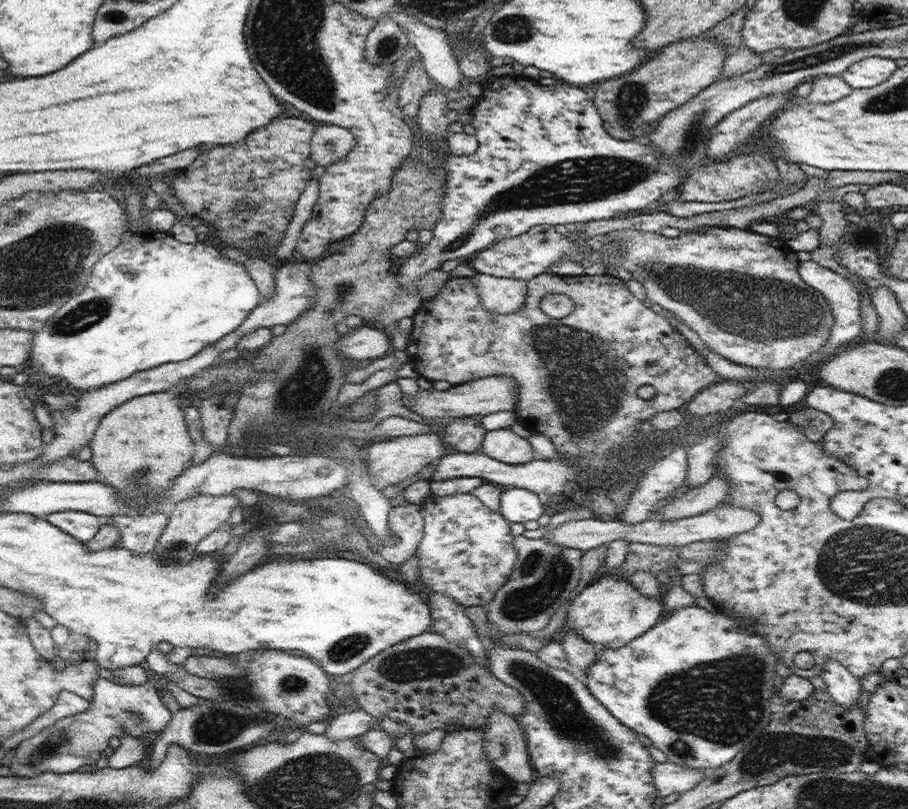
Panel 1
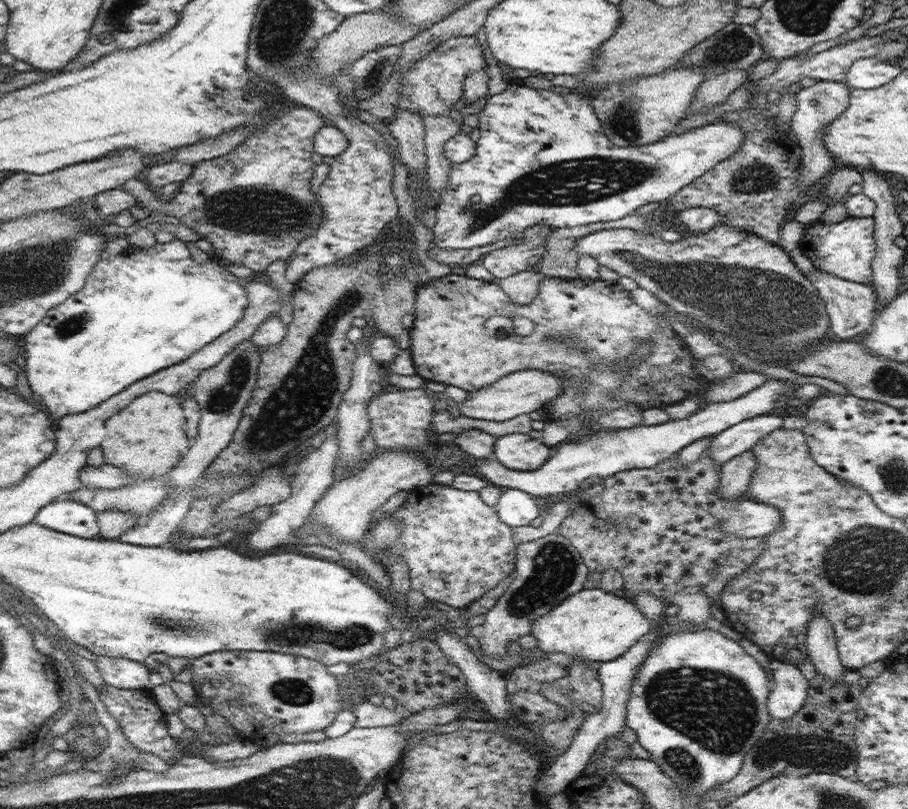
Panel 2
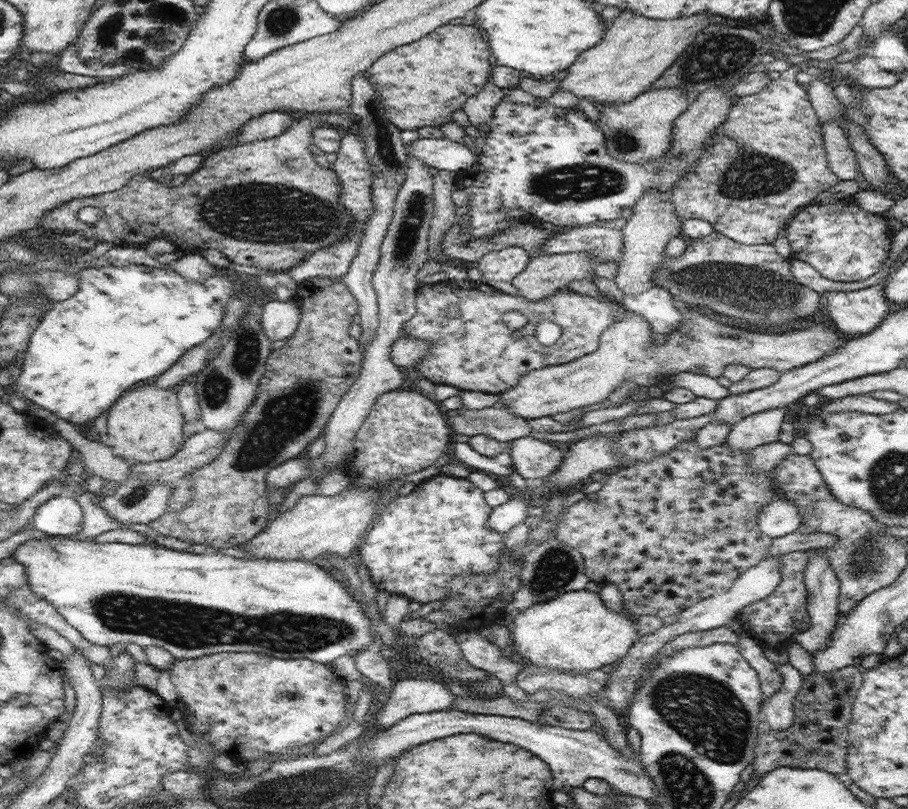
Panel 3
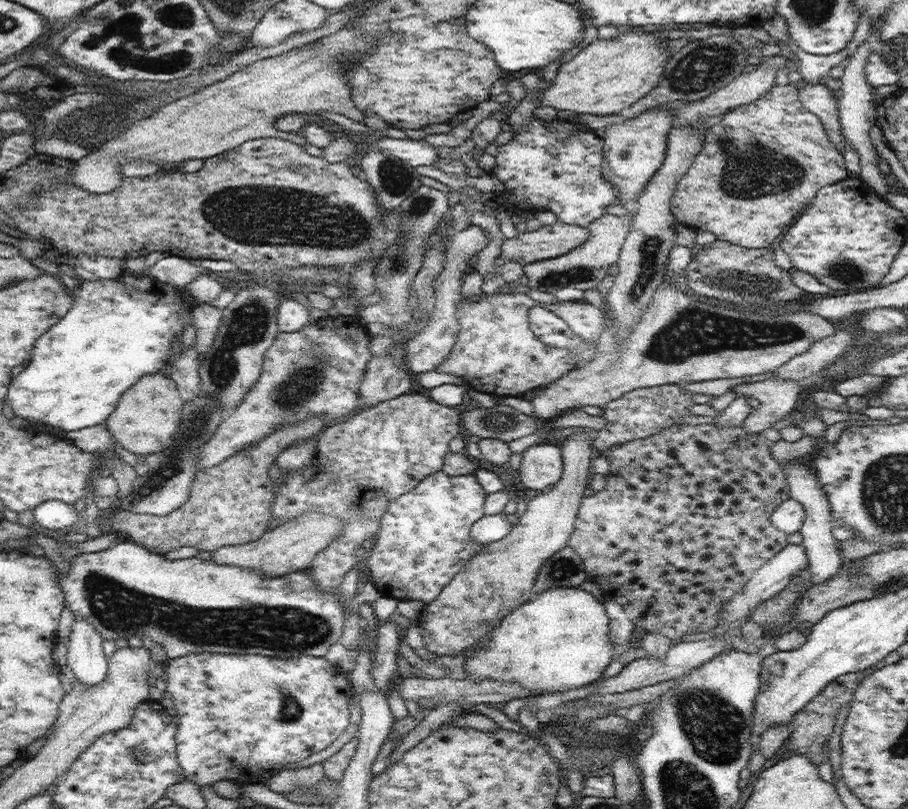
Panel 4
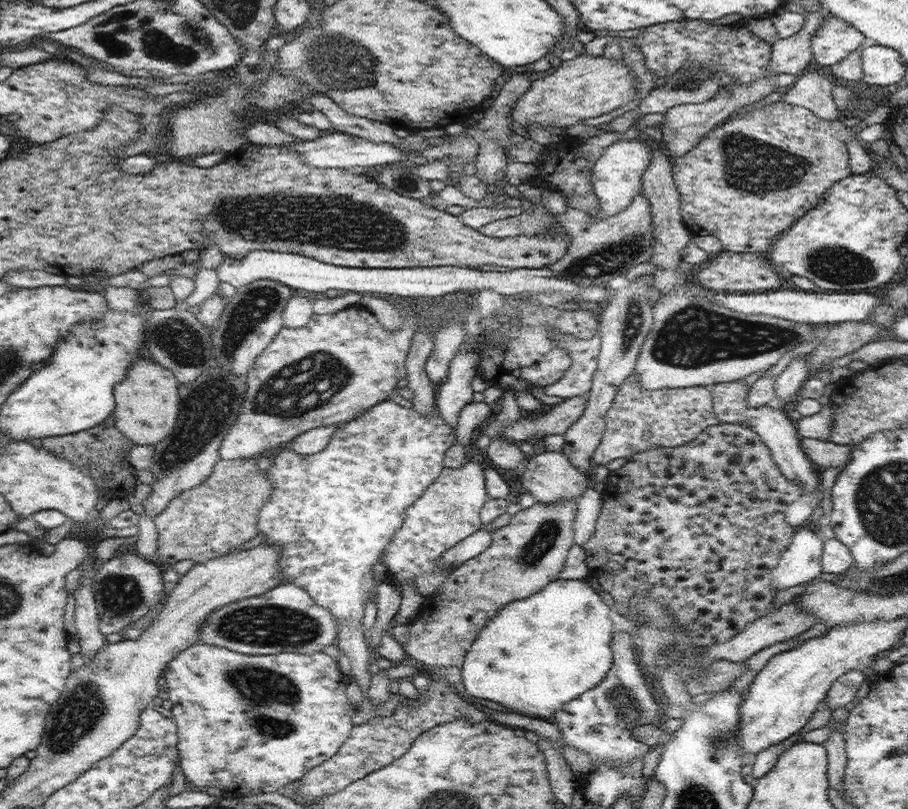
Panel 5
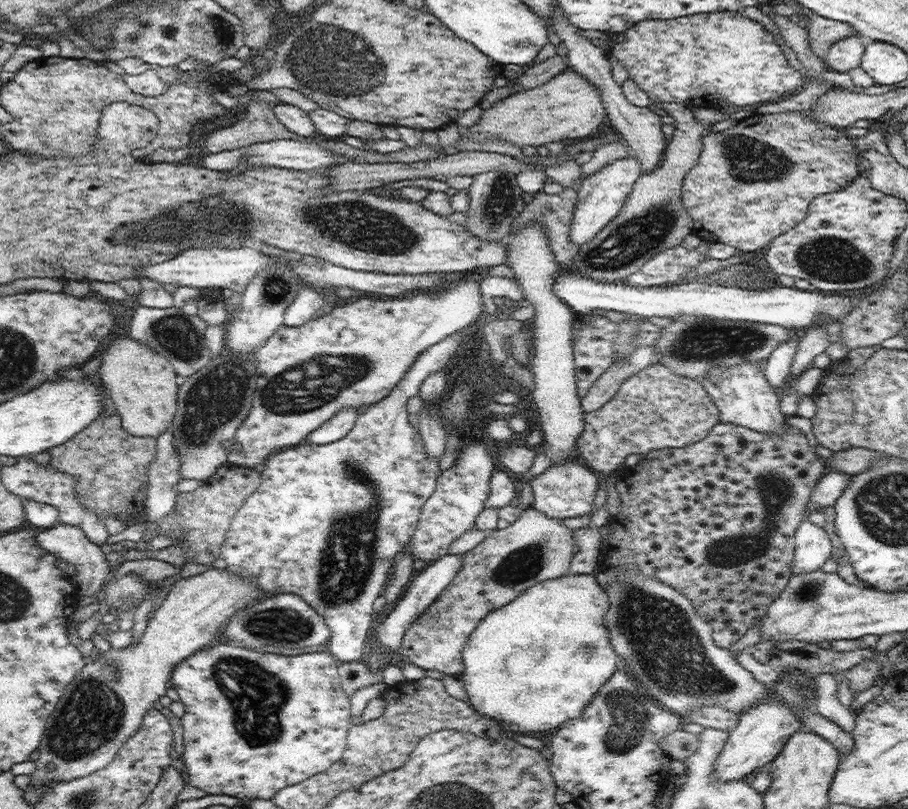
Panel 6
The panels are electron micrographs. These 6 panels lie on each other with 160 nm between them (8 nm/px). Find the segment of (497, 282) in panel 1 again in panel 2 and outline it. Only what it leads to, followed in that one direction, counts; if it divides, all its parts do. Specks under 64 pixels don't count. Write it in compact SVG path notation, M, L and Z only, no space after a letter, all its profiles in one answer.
M534 267L503 279L498 286L502 292L508 294L508 298L513 303L525 305L538 296L540 283L544 281L544 278L546 278L544 274L540 274L540 271Z

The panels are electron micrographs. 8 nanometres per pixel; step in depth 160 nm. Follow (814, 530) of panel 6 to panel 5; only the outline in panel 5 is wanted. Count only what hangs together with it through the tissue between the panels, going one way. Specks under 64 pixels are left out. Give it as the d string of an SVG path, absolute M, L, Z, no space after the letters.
M803 527L778 561L773 571L773 585L778 590L785 590L817 578L823 572L823 543L824 538L820 534Z

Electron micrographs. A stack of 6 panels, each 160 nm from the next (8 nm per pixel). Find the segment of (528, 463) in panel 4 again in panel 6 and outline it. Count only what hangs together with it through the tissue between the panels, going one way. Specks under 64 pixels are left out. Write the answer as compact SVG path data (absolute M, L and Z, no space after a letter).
M578 458L567 459L565 462L552 462L544 473L536 475L529 482L534 496L532 507L550 518L586 516L594 508L594 498L598 489L596 472Z

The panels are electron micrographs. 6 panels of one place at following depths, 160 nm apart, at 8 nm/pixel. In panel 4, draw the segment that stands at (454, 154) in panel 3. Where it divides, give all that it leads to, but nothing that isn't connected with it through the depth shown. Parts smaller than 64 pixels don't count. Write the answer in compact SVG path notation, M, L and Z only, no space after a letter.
M382 137L375 142L375 146L385 152L388 156L393 156L412 166L435 166L439 159L437 147L430 145L423 139L413 140L399 139L394 137Z

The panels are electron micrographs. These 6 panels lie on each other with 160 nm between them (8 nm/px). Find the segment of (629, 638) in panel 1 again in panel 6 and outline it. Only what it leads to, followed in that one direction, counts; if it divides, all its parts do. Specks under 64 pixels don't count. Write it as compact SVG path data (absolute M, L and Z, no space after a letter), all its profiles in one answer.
M569 573L560 578L545 580L527 588L521 592L514 600L511 600L506 606L490 611L472 631L465 647L462 649L463 665L465 669L459 675L463 680L466 696L469 698L469 704L476 712L489 716L498 722L501 722L502 731L511 731L514 734L528 734L528 732L548 733L559 729L571 718L578 718L582 711L590 704L590 701L597 695L598 690L610 680L610 677L621 666L620 658L615 654L610 644L608 629L605 625L605 614L609 607L609 598L607 591L604 590L594 577L594 574L573 574Z

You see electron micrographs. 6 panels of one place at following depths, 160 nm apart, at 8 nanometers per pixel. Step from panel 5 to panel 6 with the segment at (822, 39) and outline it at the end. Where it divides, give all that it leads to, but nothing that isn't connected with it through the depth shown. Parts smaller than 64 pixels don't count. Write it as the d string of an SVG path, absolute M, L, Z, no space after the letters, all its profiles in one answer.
M856 33L831 44L824 58L826 66L832 71L847 72L860 66L867 40Z

